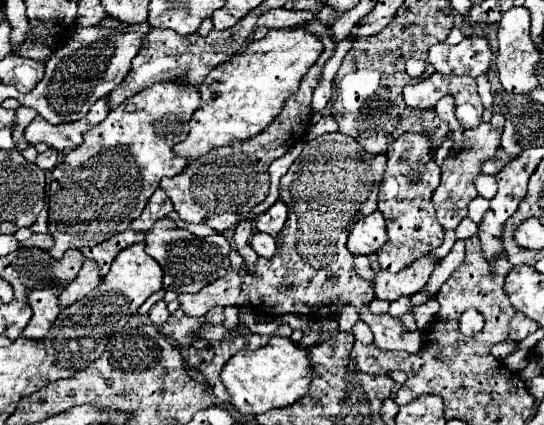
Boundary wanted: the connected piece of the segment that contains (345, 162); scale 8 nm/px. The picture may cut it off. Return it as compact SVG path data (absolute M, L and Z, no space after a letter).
M341 132L333 134L323 134L315 140L305 142L301 156L291 164L289 172L281 176L281 186L279 186L279 198L287 204L289 208L289 218L283 226L283 230L277 236L277 252L273 258L259 258L257 260L257 272L255 274L245 274L245 268L237 270L227 270L227 274L213 284L205 286L197 294L179 294L179 304L181 310L187 316L205 316L211 308L215 306L243 306L251 304L255 312L259 314L269 314L269 316L281 316L281 314L301 314L301 316L315 316L321 308L327 306L327 310L341 312L345 306L355 306L361 320L367 322L373 328L375 334L375 348L381 350L403 350L415 354L423 346L423 332L405 332L403 324L399 318L391 318L389 314L385 316L373 316L369 310L369 302L373 300L373 286L363 280L361 276L355 274L353 270L353 256L347 250L347 236L353 230L353 226L377 210L377 190L383 180L383 170L369 170L373 168L373 156L383 158L383 170L385 170L385 156L383 154L369 154L365 152L355 138L349 138Z

